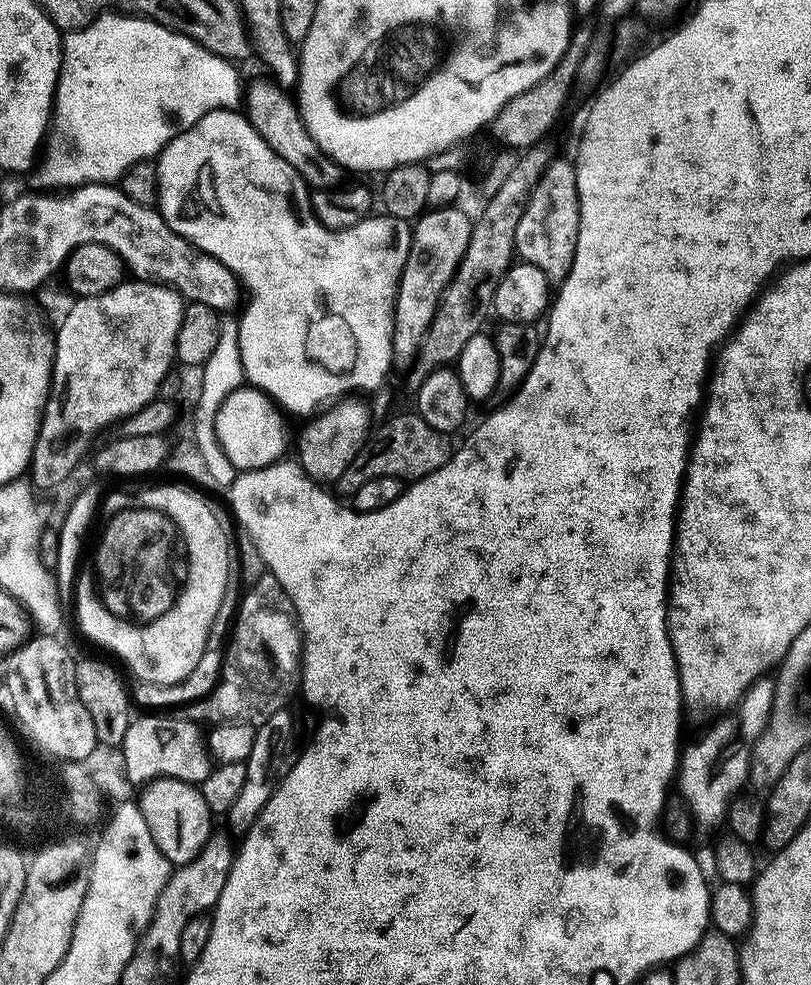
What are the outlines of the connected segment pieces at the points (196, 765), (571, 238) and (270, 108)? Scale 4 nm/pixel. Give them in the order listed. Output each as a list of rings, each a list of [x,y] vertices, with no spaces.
[[[140,714],[131,721],[122,745],[124,774],[133,786],[147,786],[158,779],[199,784],[208,777],[210,754],[195,723],[172,714]]]
[[[549,159],[544,165],[536,185],[522,210],[522,216],[518,218],[518,228],[516,230],[515,255],[525,264],[538,266],[547,274],[549,281],[559,282],[570,270],[574,250],[576,249],[576,239],[578,238],[578,222],[580,221],[580,199],[578,198],[578,182],[576,181],[576,166],[571,159],[556,160]]]
[[[267,82],[267,83],[268,84],[252,84],[249,86],[249,88],[247,85],[247,88],[246,88],[246,115],[247,115],[248,121],[250,121],[250,123],[253,124],[253,126],[258,130],[258,134],[260,135],[260,137],[262,137],[264,139],[264,141],[266,141],[266,143],[268,143],[268,145],[270,146],[270,150],[274,150],[274,154],[278,154],[278,158],[282,158],[286,162],[290,162],[290,166],[294,166],[294,170],[299,174],[301,180],[303,180],[304,183],[308,185],[309,189],[319,190],[322,188],[337,187],[337,184],[341,181],[339,179],[343,175],[345,176],[345,174],[346,174],[345,169],[341,168],[340,165],[333,162],[333,160],[331,160],[330,157],[325,156],[324,151],[322,151],[321,148],[318,147],[318,145],[314,142],[314,138],[306,130],[306,126],[304,125],[304,120],[300,117],[300,111],[297,108],[297,105],[295,103],[293,103],[293,101],[291,104],[291,102],[288,101],[286,97],[284,97],[287,95],[285,95],[285,93],[283,91],[281,91],[281,89],[279,87],[277,87],[277,85],[275,83],[272,83],[272,82]]]

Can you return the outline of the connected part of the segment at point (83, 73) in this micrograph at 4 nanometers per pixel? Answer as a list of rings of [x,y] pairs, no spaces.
[[[101,14],[87,24],[85,28],[72,30],[63,37],[62,59],[60,62],[60,80],[56,83],[55,115],[60,116],[62,123],[68,127],[68,132],[76,142],[76,150],[72,156],[68,156],[60,165],[50,165],[40,174],[40,180],[44,184],[64,184],[60,186],[79,186],[81,184],[112,184],[119,181],[120,175],[130,166],[142,164],[159,157],[160,151],[180,132],[185,132],[198,118],[202,118],[208,112],[219,108],[239,109],[242,104],[242,84],[240,88],[240,76],[236,73],[235,63],[223,60],[216,56],[208,48],[202,47],[199,42],[185,36],[183,32],[177,32],[156,21],[147,19],[139,14],[123,14],[124,16],[112,16],[116,14]]]

